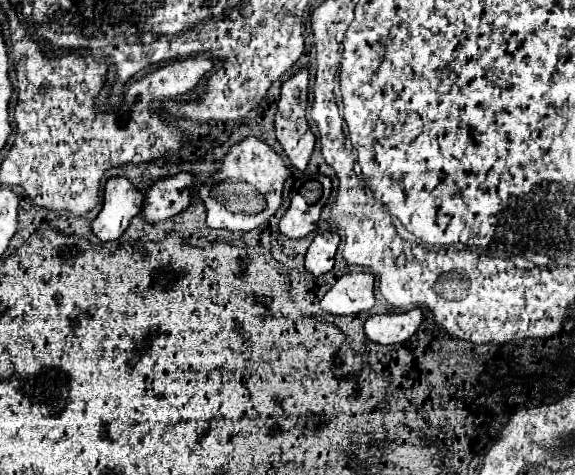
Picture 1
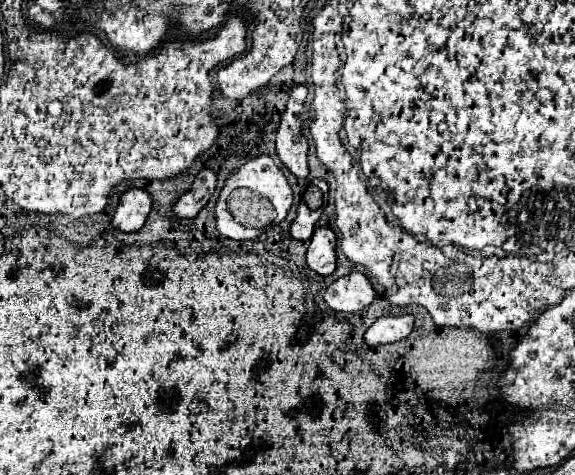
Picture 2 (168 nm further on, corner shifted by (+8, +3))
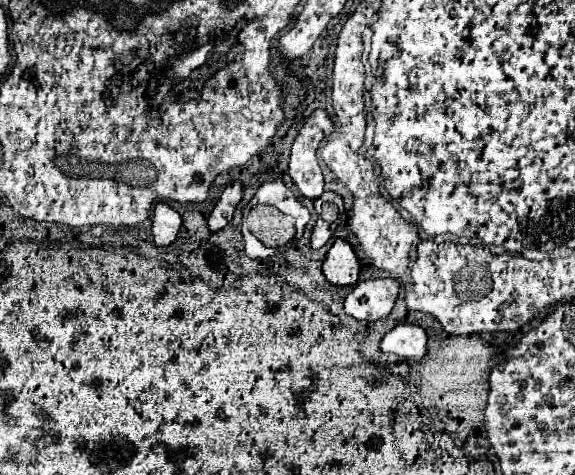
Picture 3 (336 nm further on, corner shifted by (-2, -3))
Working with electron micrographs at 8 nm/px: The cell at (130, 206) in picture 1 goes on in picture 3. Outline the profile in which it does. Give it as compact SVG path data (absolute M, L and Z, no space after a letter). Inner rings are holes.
M156 203L154 219L152 219L152 243L154 245L174 243L180 225L182 225L182 219L170 205Z

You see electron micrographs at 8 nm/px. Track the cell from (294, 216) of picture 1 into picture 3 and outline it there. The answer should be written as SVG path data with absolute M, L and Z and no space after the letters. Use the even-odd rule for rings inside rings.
M318 217L316 225L314 225L314 229L312 229L310 247L312 247L312 249L320 249L320 247L330 239L330 237L332 237L332 229L330 229L330 225L328 225L324 219Z

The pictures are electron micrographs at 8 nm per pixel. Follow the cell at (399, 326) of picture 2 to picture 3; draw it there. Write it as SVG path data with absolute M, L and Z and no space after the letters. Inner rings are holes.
M400 323L384 335L384 339L380 341L380 349L384 353L394 353L398 357L420 359L426 355L426 341L426 331L420 325Z

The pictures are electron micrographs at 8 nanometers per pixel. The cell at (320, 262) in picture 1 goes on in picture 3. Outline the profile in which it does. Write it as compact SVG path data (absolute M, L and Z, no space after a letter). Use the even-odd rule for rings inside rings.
M336 239L326 253L322 273L334 285L354 285L360 273L360 263L352 251L352 245L344 239Z

